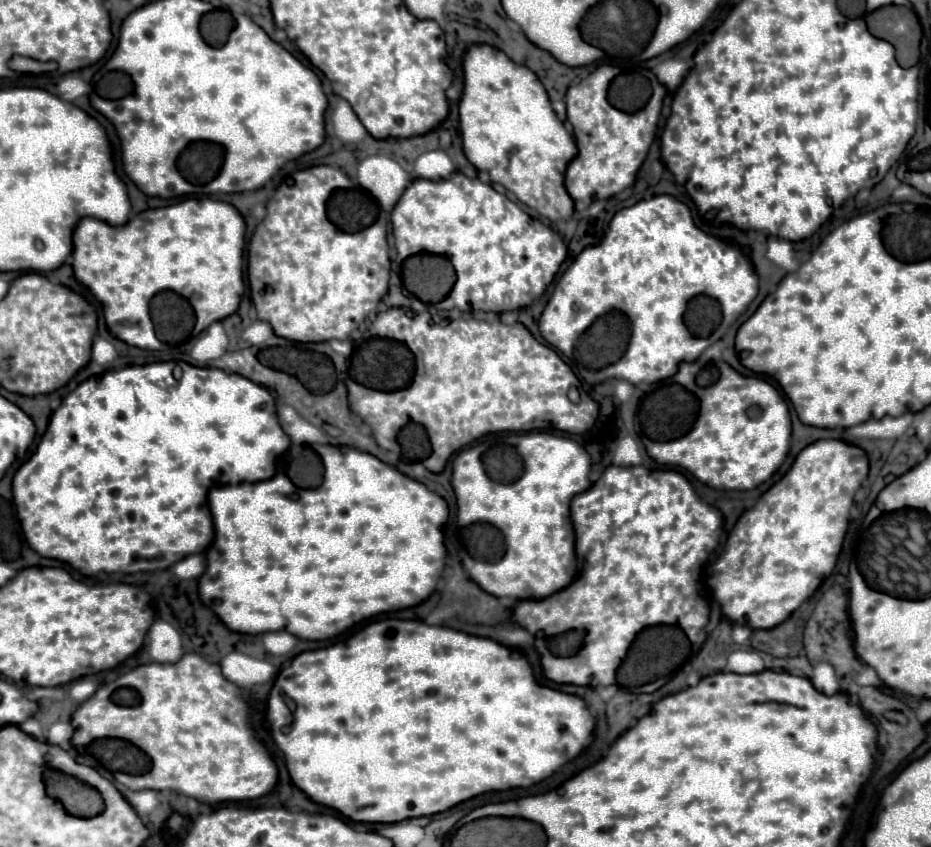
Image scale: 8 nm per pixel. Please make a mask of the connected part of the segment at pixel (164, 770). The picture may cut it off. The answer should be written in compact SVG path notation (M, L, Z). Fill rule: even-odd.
M186 653L174 665L140 665L134 671L100 685L100 689L72 715L72 727L74 737L71 744L75 749L86 748L100 737L116 737L130 741L144 751L144 757L132 757L132 765L124 765L124 769L120 769L120 773L128 773L132 779L142 775L134 781L116 779L128 789L168 789L178 795L190 795L212 805L222 801L246 801L268 795L278 781L278 767L274 759L270 757L268 749L258 739L254 739L254 731L248 723L248 703L242 699L242 691L234 683L224 679L216 663L210 663L196 653Z

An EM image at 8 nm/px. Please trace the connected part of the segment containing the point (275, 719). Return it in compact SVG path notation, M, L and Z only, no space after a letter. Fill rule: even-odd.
M384 619L374 621L348 639L342 639L330 647L304 651L294 657L292 665L278 673L278 679L268 697L268 727L276 745L286 755L286 767L296 787L300 787L312 801L332 807L354 821L364 823L398 823L412 817L424 817L442 813L462 801L488 791L504 791L514 787L532 787L542 779L556 773L566 763L574 761L594 739L596 719L590 713L586 701L578 695L562 693L544 687L536 681L532 665L516 649L496 643L488 637L474 637L450 627L426 625L424 621Z

